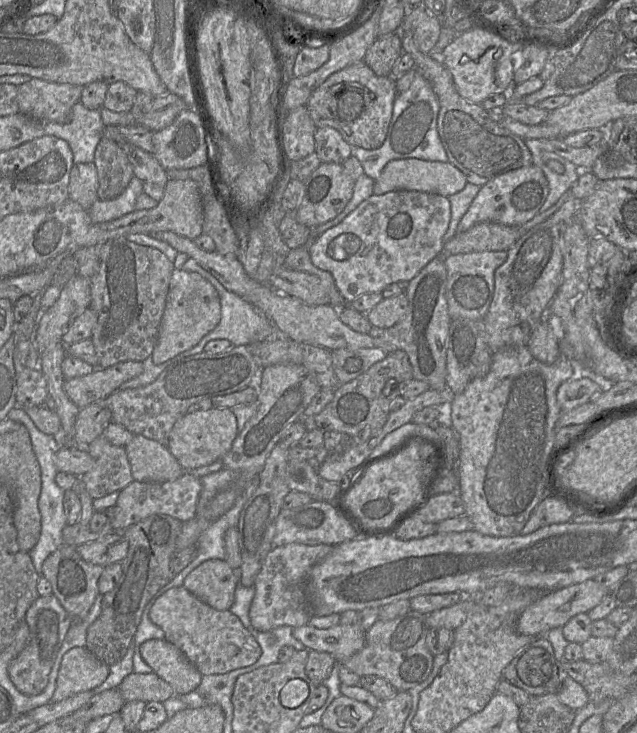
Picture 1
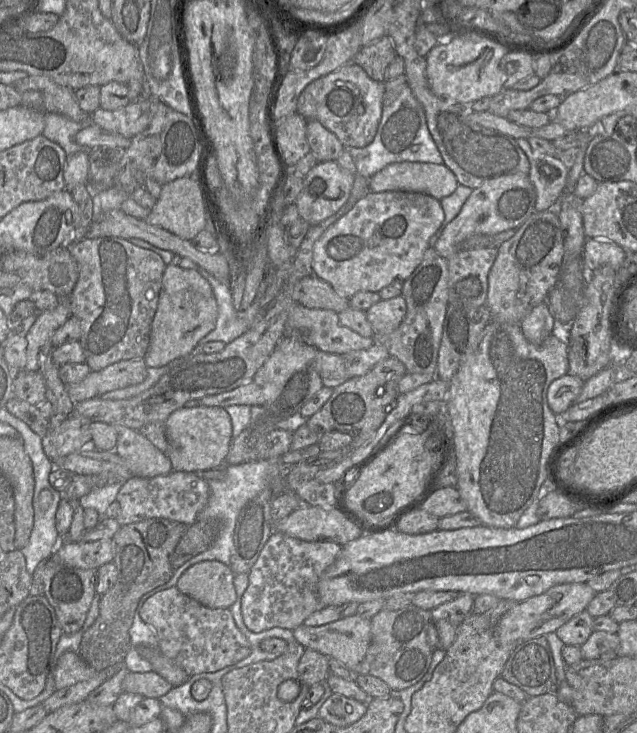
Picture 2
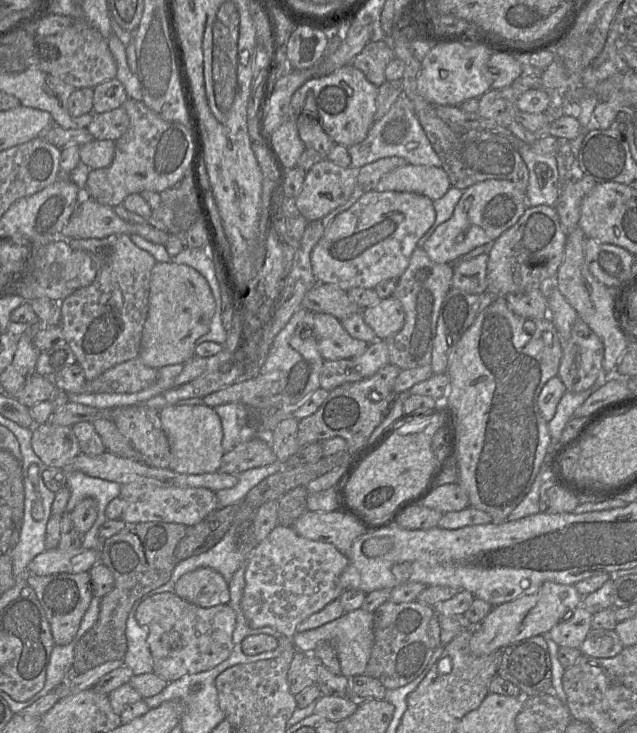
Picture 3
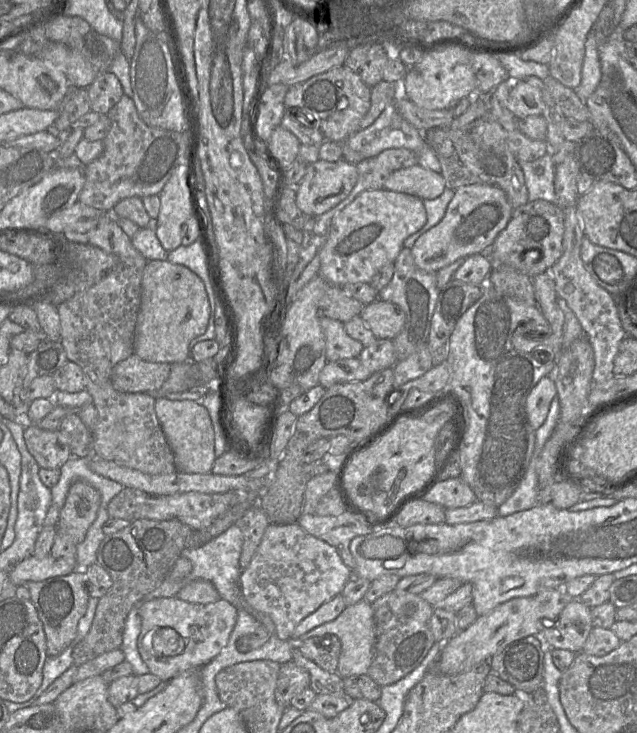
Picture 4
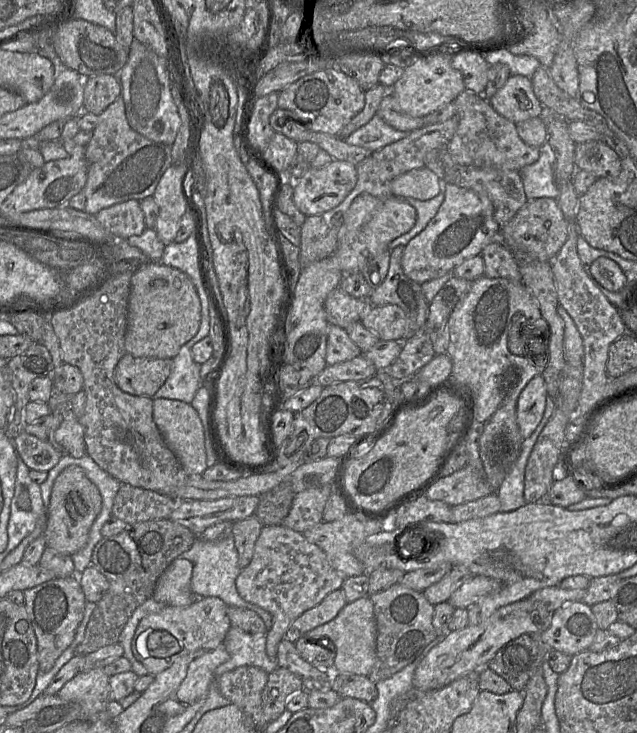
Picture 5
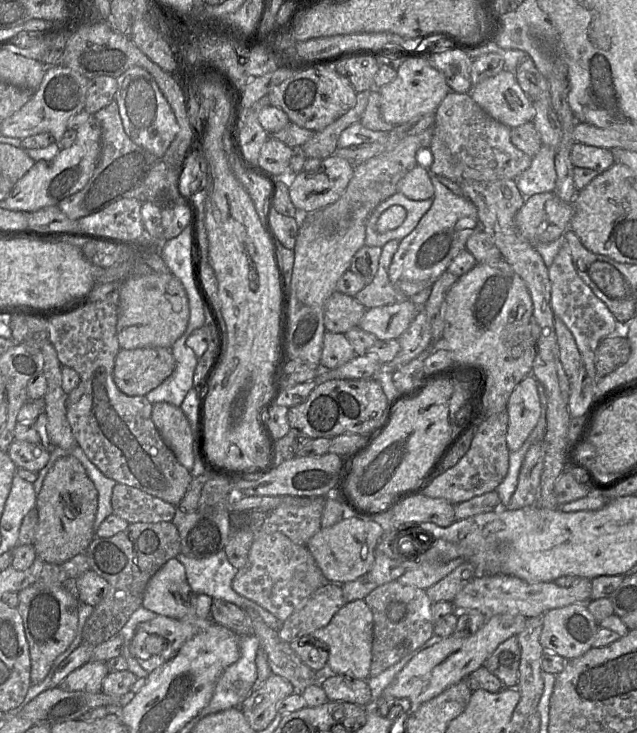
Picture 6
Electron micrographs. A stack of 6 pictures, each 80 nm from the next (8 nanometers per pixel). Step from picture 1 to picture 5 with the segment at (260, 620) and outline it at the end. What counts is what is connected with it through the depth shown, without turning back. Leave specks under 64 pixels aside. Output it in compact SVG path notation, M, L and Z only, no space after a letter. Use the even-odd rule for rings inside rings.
M264 525L255 543L254 553L249 565L241 569L236 579L239 595L247 602L255 604L273 617L273 625L266 632L266 652L269 657L276 658L278 644L291 624L305 611L319 604L329 593L341 589L345 577L338 573L329 563L324 551L309 542L302 533L283 525Z

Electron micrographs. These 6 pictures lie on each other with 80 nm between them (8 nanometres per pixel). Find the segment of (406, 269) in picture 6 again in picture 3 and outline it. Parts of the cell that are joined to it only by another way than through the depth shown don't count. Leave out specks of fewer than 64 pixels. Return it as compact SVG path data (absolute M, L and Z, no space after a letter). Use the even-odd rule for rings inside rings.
M492 179L476 183L463 190L452 216L421 247L433 262L454 263L476 247L495 241L519 220L527 207L526 192L511 181Z

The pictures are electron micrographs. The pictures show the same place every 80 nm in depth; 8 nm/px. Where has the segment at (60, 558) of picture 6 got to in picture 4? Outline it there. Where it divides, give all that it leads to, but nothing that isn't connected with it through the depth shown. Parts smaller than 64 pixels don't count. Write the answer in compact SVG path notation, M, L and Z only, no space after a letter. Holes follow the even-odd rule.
M83 480L75 481L60 508L57 531L67 534L77 544L81 544L98 516L101 494L91 484Z

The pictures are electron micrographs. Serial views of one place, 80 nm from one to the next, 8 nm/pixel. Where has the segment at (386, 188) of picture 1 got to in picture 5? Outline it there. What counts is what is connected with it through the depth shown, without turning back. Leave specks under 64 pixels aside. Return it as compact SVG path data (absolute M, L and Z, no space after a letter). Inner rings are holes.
M426 167L407 171L391 182L391 192L396 197L430 200L440 193L440 178Z

